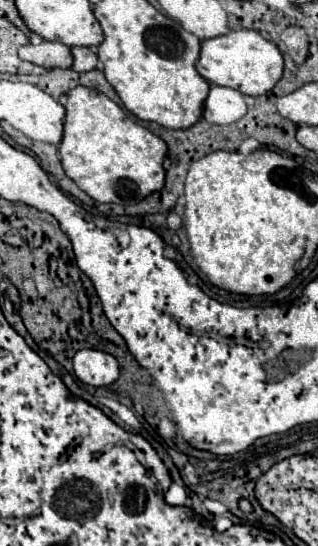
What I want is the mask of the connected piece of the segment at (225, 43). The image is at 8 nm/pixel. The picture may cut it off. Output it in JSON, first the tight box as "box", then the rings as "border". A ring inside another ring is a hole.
{"box":[197,30,283,96],"border":[[[231,30],[229,34],[209,38],[201,44],[201,56],[197,62],[197,72],[211,84],[227,86],[239,90],[247,96],[267,94],[283,76],[283,56],[279,48],[265,40],[255,30]]]}

